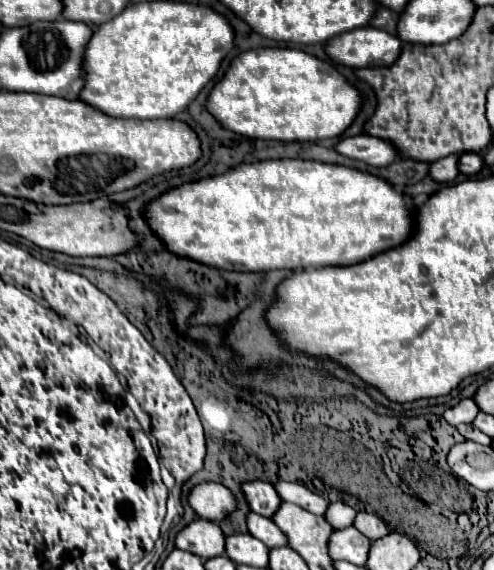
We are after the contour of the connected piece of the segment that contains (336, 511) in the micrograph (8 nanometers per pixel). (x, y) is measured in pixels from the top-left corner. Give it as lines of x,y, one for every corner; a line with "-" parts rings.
331,503
329,505
329,511
325,513
325,519
335,527
335,529
345,529
345,527
351,527
353,525
353,519
355,519
357,511
345,503

